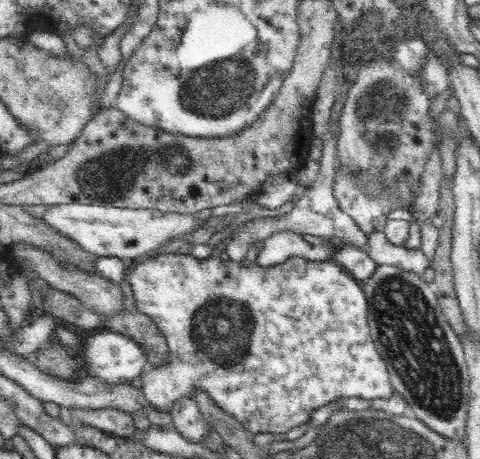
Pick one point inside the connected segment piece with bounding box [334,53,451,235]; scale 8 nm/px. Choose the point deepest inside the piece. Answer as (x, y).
(385, 125)

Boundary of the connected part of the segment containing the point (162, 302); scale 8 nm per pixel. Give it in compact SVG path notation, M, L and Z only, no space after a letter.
M161 253L153 254L139 259L129 275L130 284L135 299L135 310L152 319L152 323L165 335L172 351L172 364L162 370L144 372L142 379L143 400L147 402L152 413L169 414L172 404L180 398L180 395L189 394L195 387L208 391L208 394L228 413L234 414L236 419L253 435L259 432L272 432L274 434L286 434L294 426L306 423L316 408L331 403L338 398L354 398L354 396L374 399L388 399L392 396L392 385L387 368L387 362L380 355L369 326L369 303L364 287L348 270L332 261L309 261L305 258L294 256L282 264L264 266L256 262L240 262L232 259L224 260L220 254L212 255L205 259L199 259L191 254Z

